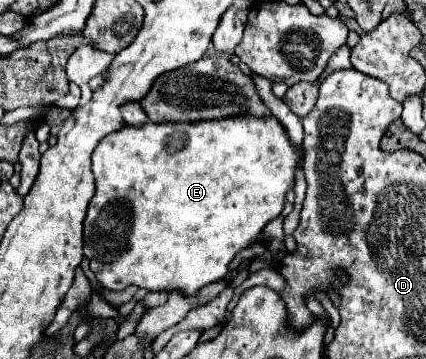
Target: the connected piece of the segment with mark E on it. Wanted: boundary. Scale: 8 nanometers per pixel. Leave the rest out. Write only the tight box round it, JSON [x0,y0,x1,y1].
[83,116,301,296]

